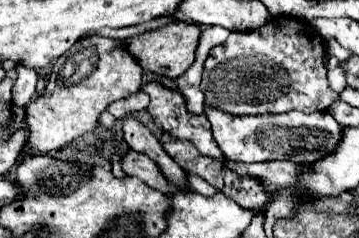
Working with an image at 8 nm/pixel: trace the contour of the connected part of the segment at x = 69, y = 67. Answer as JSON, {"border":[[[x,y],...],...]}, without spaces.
{"border":[[[89,37],[77,41],[67,53],[63,53],[63,57],[53,61],[53,69],[49,69],[49,81],[45,85],[43,95],[27,103],[25,107],[27,141],[21,153],[37,155],[45,151],[55,151],[71,143],[75,137],[95,131],[99,127],[99,115],[107,109],[109,103],[127,97],[141,87],[141,75],[143,69],[139,69],[139,63],[131,57],[131,53],[127,53],[127,49],[123,49],[123,41],[105,39],[105,37]]]}

